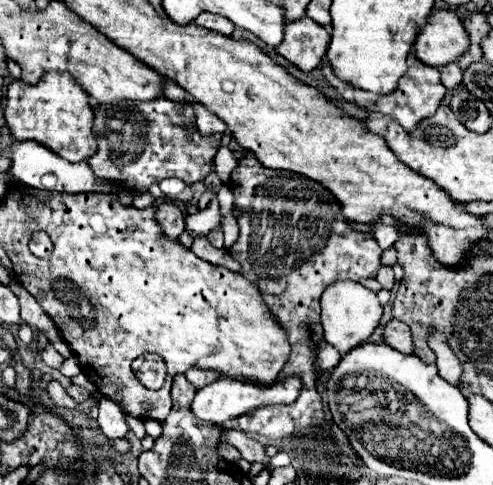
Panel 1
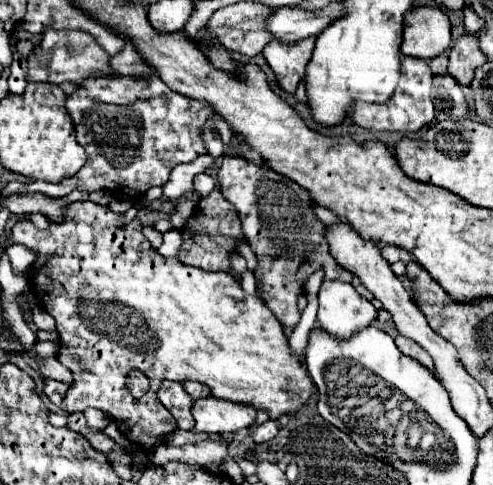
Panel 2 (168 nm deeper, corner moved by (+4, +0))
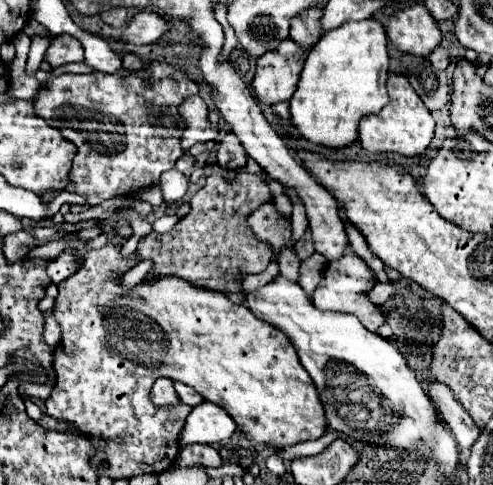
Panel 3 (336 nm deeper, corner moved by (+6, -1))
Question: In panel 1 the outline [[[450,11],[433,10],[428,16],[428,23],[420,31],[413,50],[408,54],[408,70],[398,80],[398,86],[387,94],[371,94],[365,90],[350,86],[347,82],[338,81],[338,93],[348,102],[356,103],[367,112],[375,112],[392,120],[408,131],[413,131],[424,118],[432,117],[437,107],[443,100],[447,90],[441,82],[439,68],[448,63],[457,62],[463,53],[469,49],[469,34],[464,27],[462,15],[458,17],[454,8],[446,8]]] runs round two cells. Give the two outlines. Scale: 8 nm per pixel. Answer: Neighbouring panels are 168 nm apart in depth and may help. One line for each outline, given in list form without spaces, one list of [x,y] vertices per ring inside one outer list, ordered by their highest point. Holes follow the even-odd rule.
[[[454,8],[446,9],[450,11],[433,10],[413,46],[412,52],[429,67],[442,68],[457,62],[469,49],[469,34],[462,15],[458,17]]]
[[[410,52],[407,58],[408,70],[398,80],[398,86],[394,91],[387,94],[371,94],[365,90],[350,86],[347,82],[338,81],[338,93],[348,102],[356,103],[367,112],[375,112],[392,120],[404,127],[408,131],[413,131],[424,118],[432,117],[436,113],[437,107],[443,100],[447,90],[441,82],[439,68],[429,67],[422,63],[414,52]]]

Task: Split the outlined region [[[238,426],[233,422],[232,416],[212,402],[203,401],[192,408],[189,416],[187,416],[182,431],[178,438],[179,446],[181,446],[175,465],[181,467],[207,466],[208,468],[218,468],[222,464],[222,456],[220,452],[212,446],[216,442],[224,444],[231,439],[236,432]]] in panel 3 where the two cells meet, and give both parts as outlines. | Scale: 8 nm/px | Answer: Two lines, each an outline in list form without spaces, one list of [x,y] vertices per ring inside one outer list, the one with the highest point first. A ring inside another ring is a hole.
[[[203,401],[192,408],[178,438],[179,446],[186,447],[196,442],[224,444],[231,439],[238,426],[232,416],[212,402]]]
[[[201,442],[181,447],[175,463],[181,467],[207,466],[208,468],[218,468],[221,464],[220,452],[209,444],[202,444]]]

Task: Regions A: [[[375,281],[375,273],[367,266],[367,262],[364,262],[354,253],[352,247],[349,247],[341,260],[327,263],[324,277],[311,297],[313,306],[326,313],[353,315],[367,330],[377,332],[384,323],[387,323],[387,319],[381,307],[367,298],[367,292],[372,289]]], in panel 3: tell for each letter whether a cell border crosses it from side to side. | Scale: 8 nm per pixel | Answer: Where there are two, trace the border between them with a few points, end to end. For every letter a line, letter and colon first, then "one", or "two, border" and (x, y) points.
A: one

